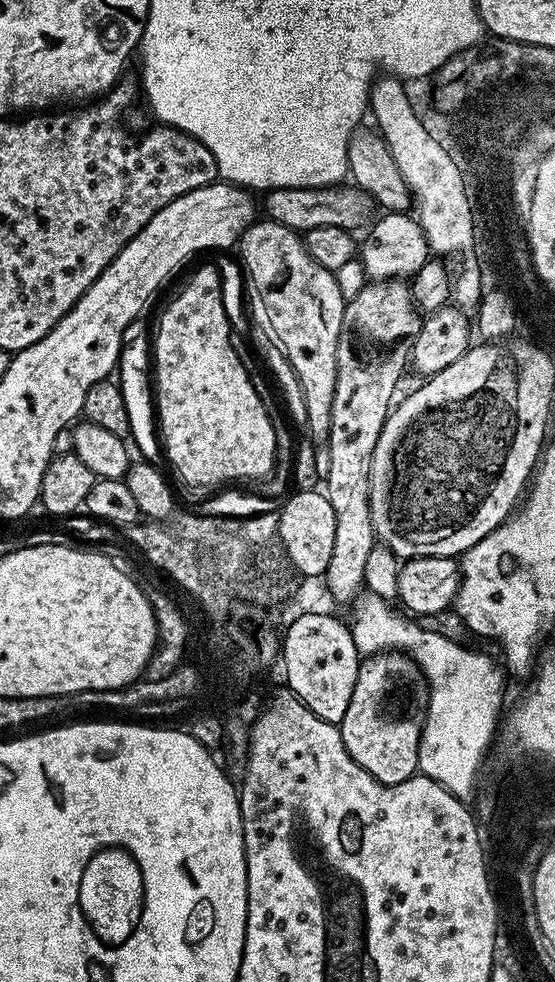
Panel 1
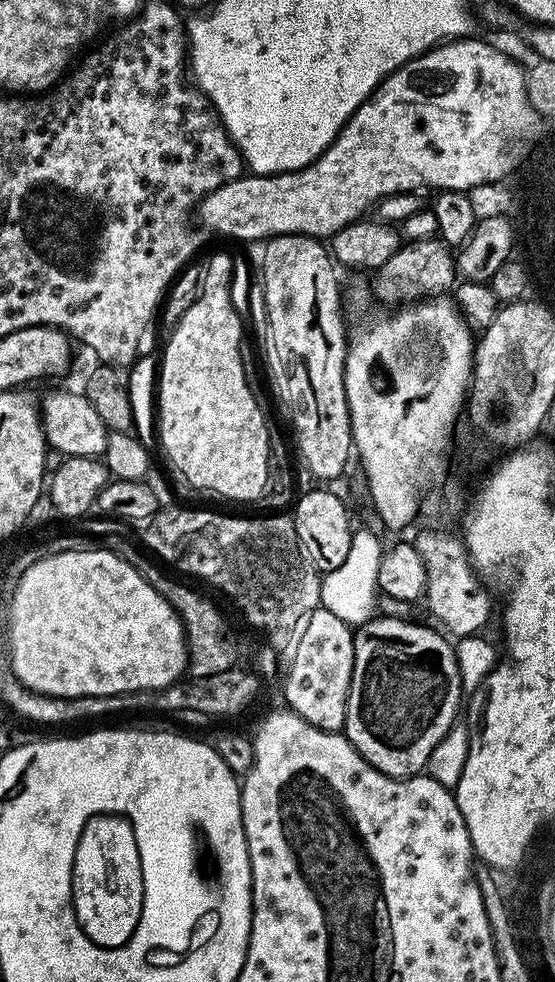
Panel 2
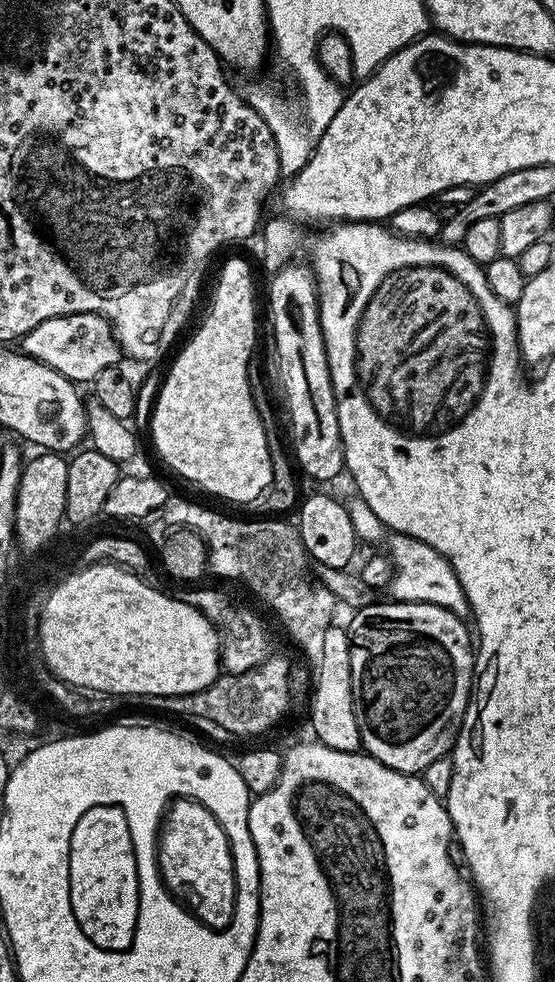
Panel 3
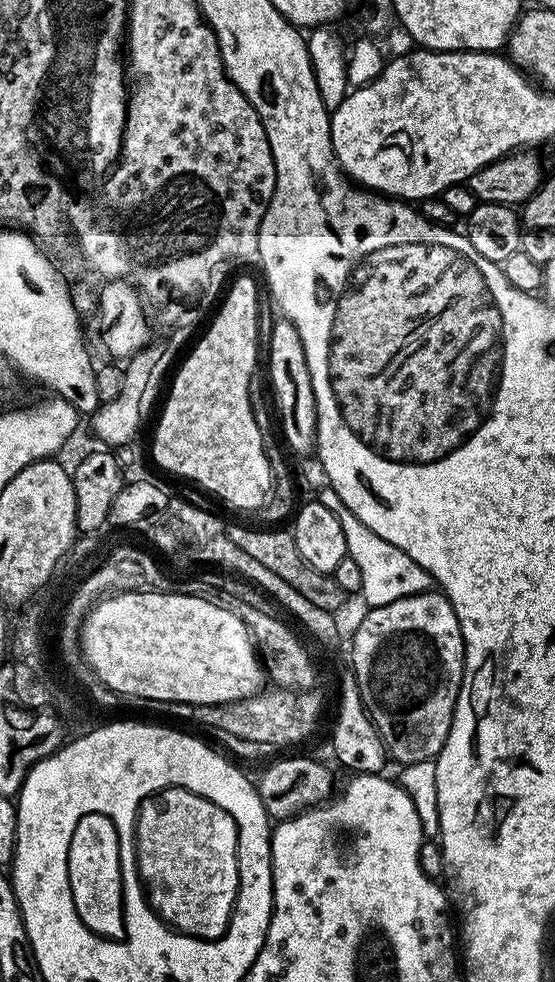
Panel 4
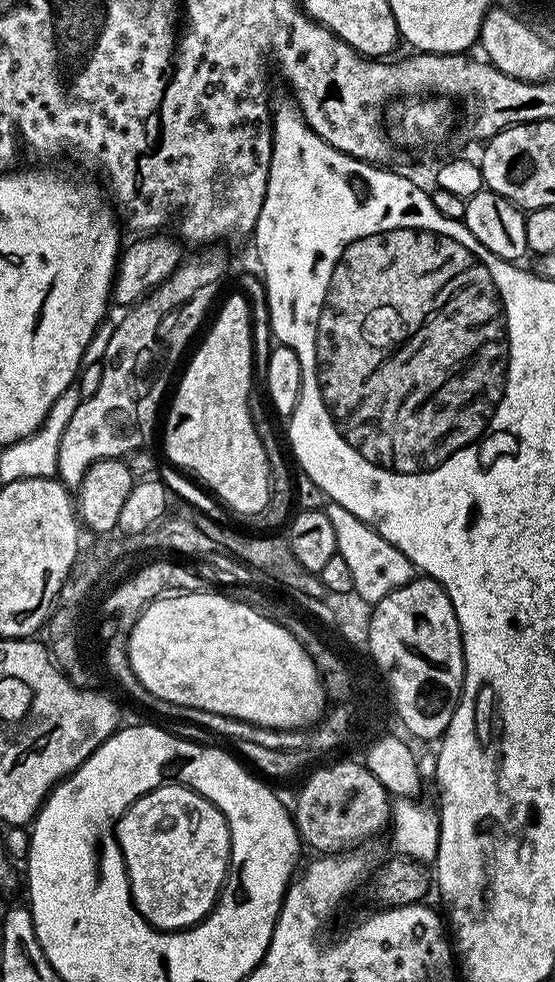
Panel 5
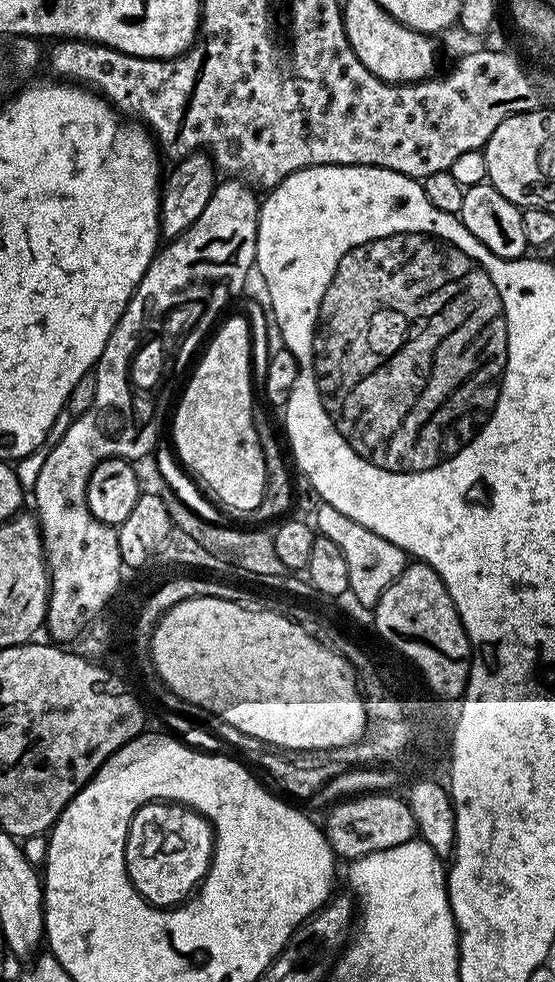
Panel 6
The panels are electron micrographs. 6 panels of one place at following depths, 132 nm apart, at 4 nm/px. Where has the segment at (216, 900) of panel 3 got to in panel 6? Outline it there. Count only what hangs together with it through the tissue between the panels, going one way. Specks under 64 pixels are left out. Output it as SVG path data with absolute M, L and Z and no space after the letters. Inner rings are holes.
M152 801L135 812L127 834L126 864L131 882L145 901L159 908L176 907L189 899L212 864L215 836L204 816L192 808L169 801Z

